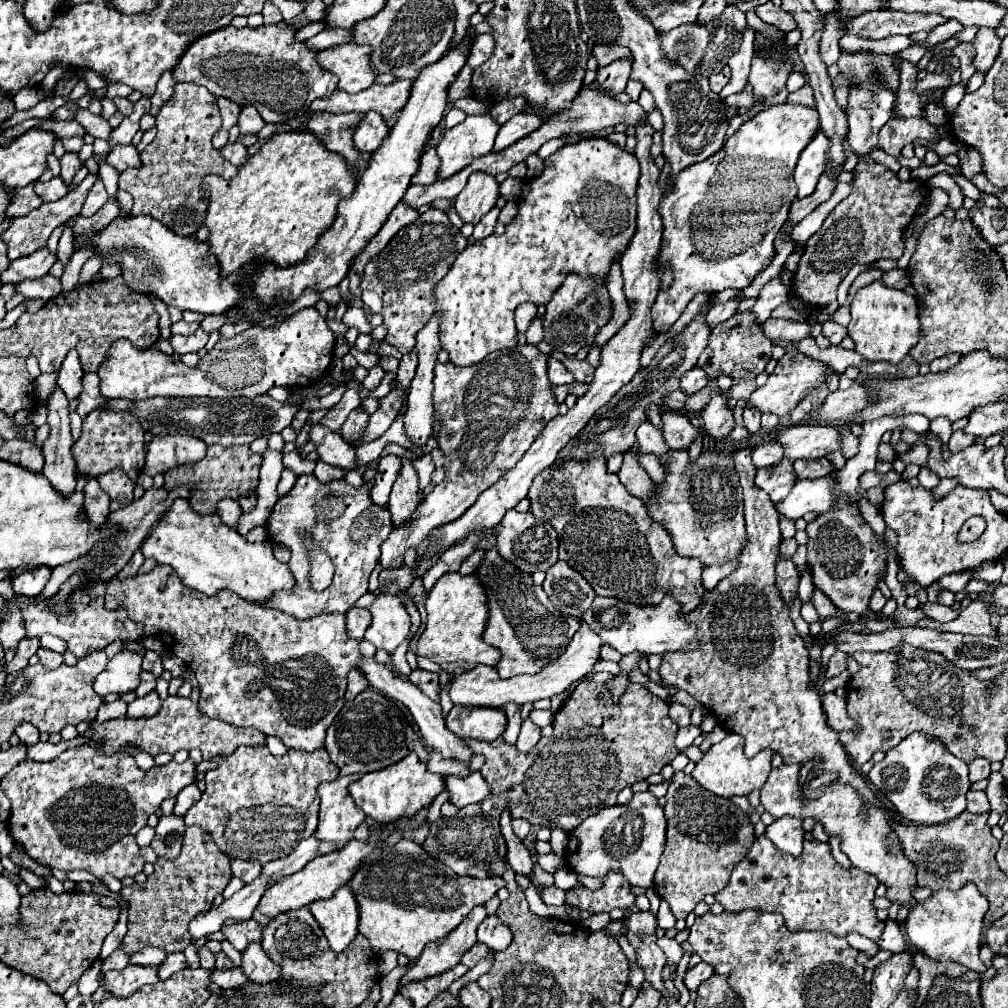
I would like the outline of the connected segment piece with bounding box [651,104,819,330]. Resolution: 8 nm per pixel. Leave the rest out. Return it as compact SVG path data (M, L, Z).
M777 104L767 110L761 110L751 120L747 120L711 158L689 166L675 180L675 186L669 190L667 164L661 170L661 188L663 202L659 204L659 214L663 218L663 254L659 256L659 270L669 264L673 270L673 284L667 292L657 296L657 302L651 308L653 324L657 330L669 330L685 306L697 292L717 294L725 288L747 288L753 278L765 270L775 254L775 234L787 220L791 202L797 194L793 182L793 170L799 154L805 146L815 138L819 130L819 114L809 106L793 106L793 104Z

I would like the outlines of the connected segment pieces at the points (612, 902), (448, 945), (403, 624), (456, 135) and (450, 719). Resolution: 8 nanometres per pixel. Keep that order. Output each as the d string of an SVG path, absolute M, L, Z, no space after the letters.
M607 872L603 886L597 890L589 890L581 882L575 888L569 888L565 894L565 904L591 912L611 912L613 908L627 910L635 904L635 894L621 872Z
M475 906L467 914L467 918L455 930L451 930L451 934L447 934L447 938L427 944L427 950L423 950L423 954L413 962L409 972L403 976L401 986L413 980L441 974L459 964L461 956L477 942L475 930L485 918L487 918L485 906Z
M377 596L375 602L369 606L369 612L373 620L365 632L365 640L387 652L393 652L399 644L407 640L411 618L399 596Z
M489 112L467 116L461 124L449 128L437 146L437 154L441 158L439 178L449 178L471 164L473 158L489 154L497 132L499 124Z
M453 706L447 716L447 728L459 738L495 740L503 734L507 726L507 716L501 708L481 708L481 706Z

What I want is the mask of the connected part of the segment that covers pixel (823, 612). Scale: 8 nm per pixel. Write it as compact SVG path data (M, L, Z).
M813 590L813 596L811 596L811 600L813 600L813 606L815 606L815 610L817 610L817 614L821 616L821 620L825 620L825 618L829 618L829 616L835 616L839 610L835 610L835 606L831 606L831 600L829 598L825 598L825 594L821 592L821 590Z

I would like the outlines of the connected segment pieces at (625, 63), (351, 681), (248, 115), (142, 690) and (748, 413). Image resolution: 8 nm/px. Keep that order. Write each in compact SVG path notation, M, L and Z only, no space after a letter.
M619 58L611 62L611 66L597 70L597 82L615 94L623 92L631 76L631 64L633 64L633 58Z
M351 670L347 674L347 692L345 692L345 698L351 700L355 698L359 692L363 692L367 688L367 680L361 678L361 672L359 670Z
M245 106L243 108L243 114L239 116L239 128L241 128L241 134L259 134L259 130L265 126L263 118L259 116L259 112L253 108L253 106Z
M143 670L139 678L141 678L141 682L139 682L139 686L137 686L135 694L141 698L141 696L149 694L151 690L155 690L155 682L157 682L157 678L155 678L151 672L147 672L147 670Z
M747 408L743 412L743 418L745 418L745 428L755 434L761 430L761 412L757 408Z

